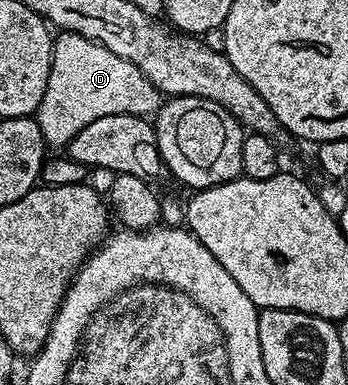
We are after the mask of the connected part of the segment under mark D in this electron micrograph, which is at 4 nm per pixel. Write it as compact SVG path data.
M69 34L64 39L65 68L58 67L55 72L57 96L47 94L35 113L46 145L64 149L83 126L91 126L95 118L107 118L107 114L149 118L161 107L163 93L127 58L119 58L107 46L82 36Z

